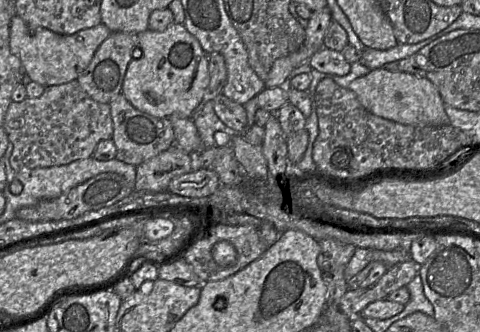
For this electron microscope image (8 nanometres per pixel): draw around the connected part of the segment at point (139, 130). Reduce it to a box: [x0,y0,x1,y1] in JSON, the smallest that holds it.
[109,93,175,166]

